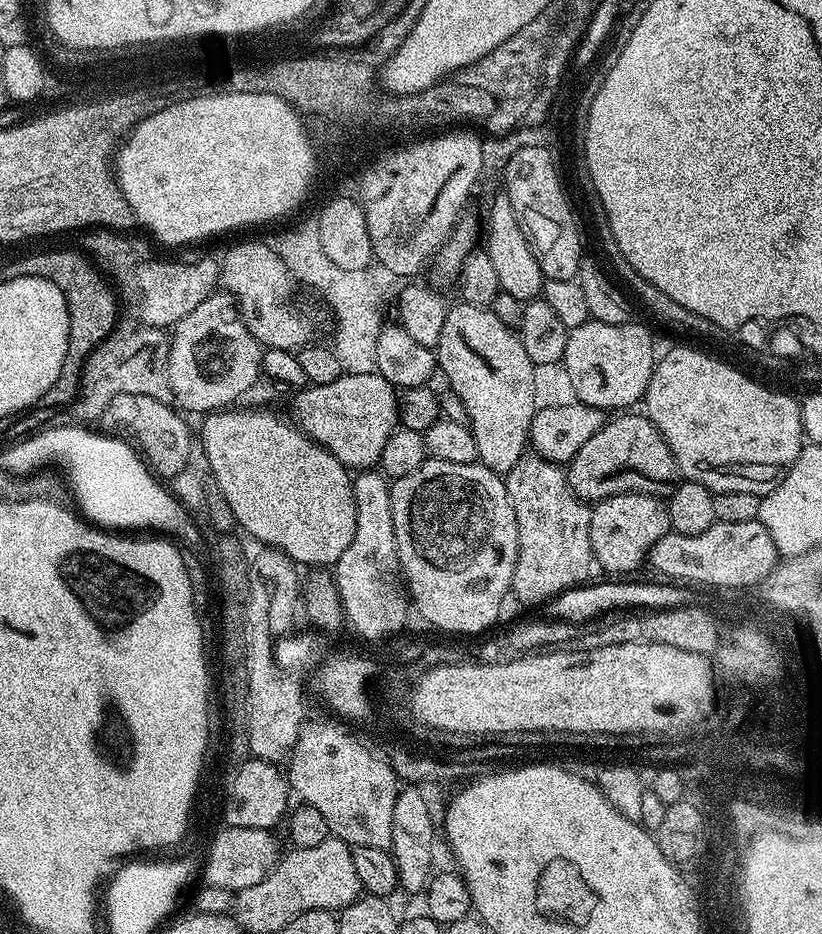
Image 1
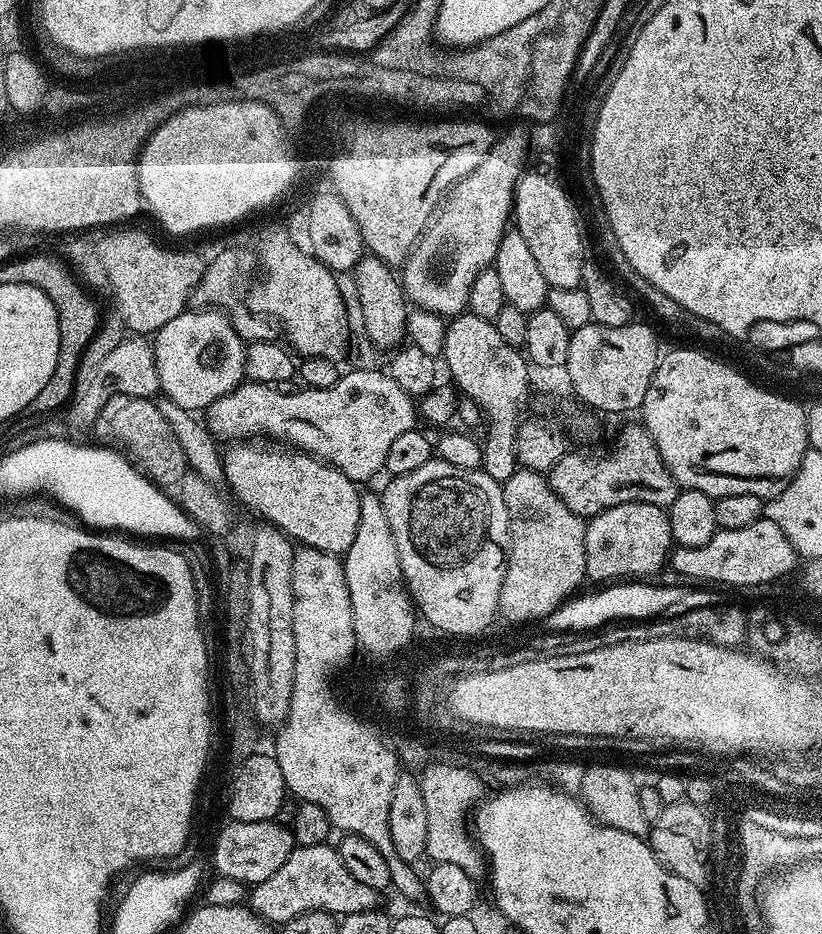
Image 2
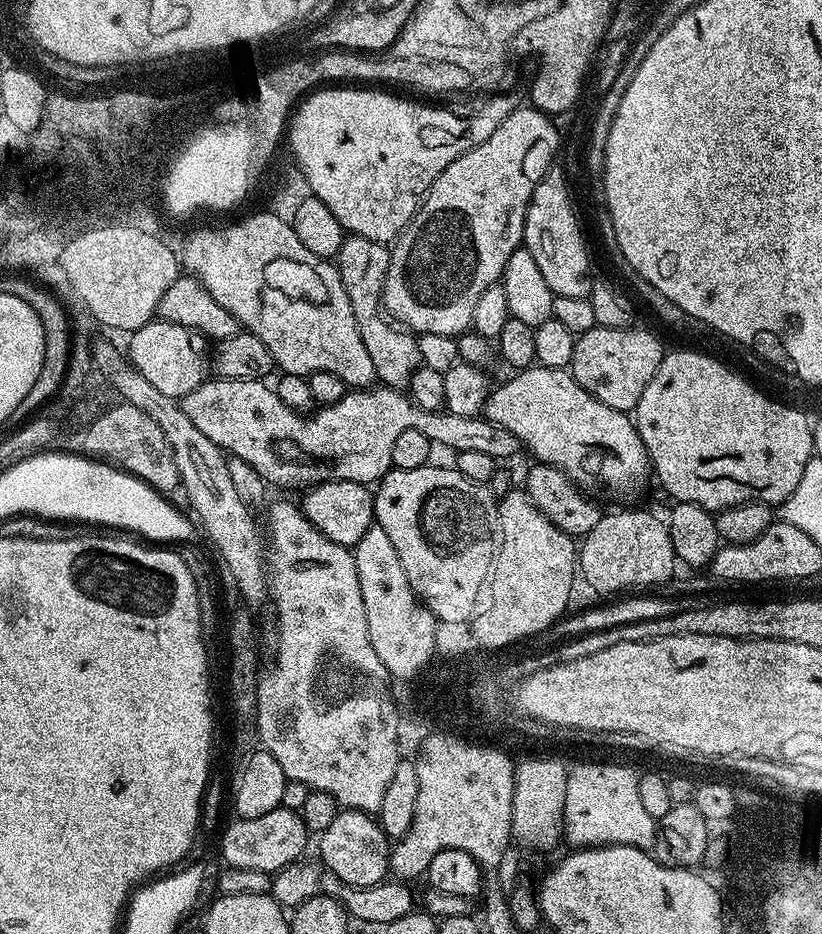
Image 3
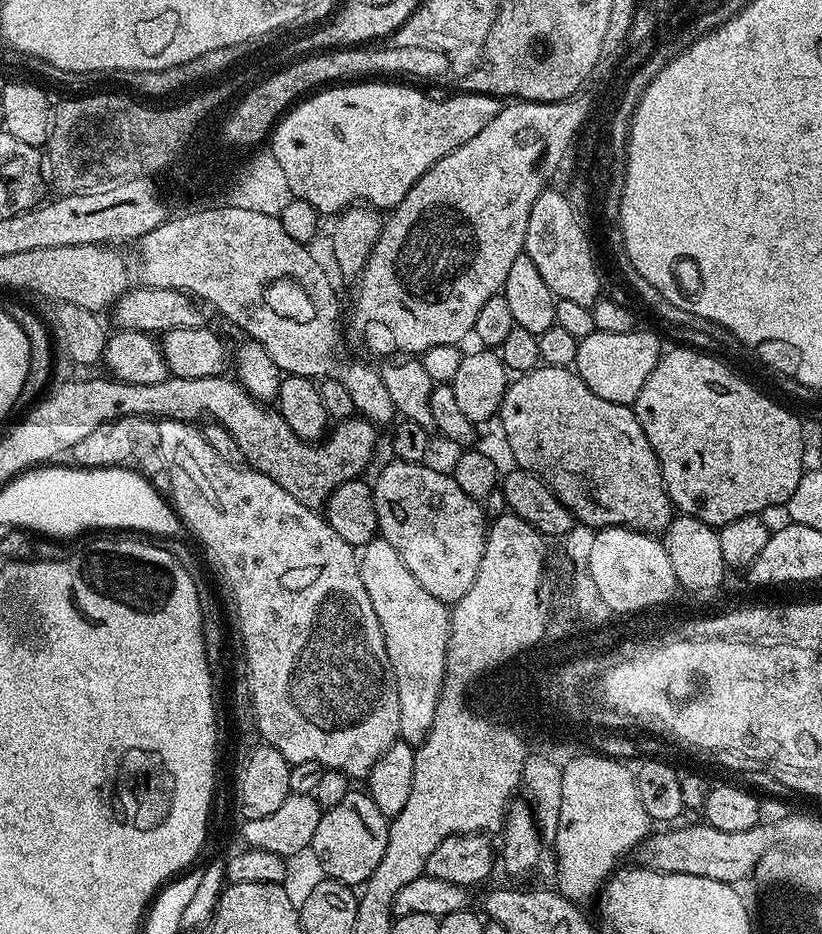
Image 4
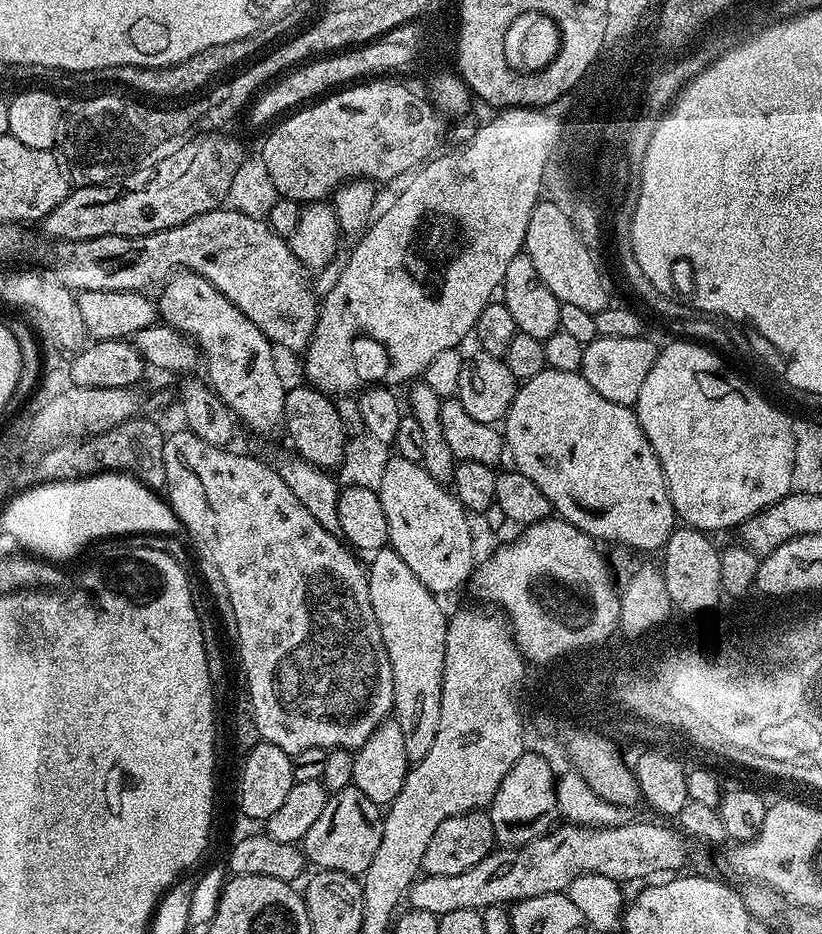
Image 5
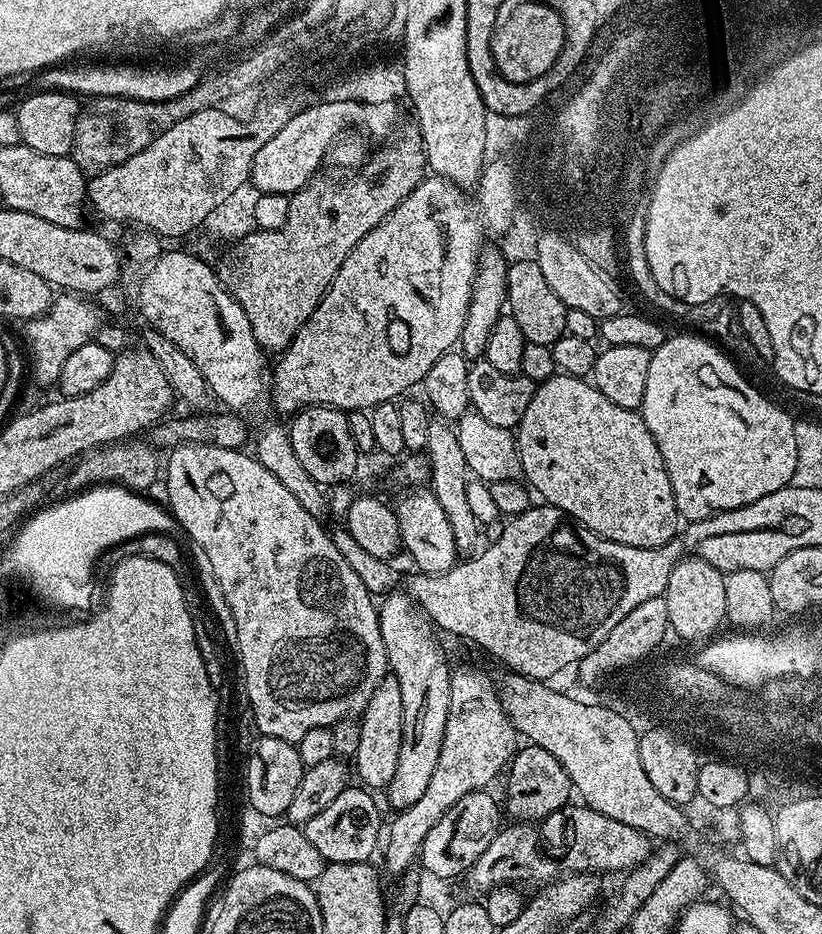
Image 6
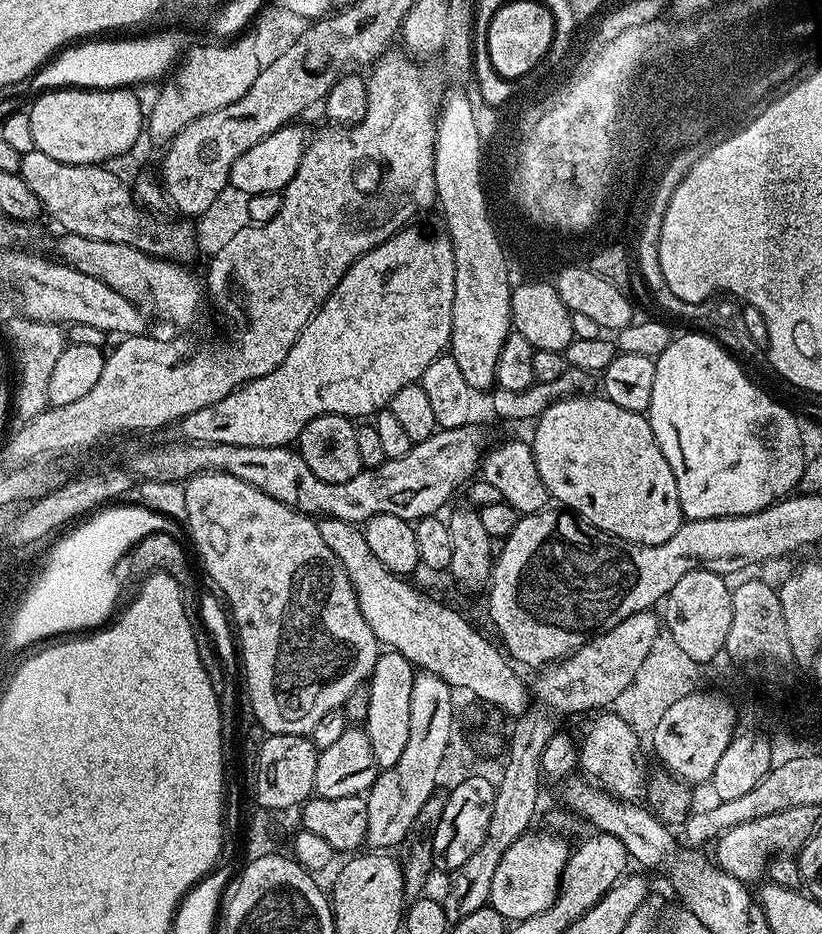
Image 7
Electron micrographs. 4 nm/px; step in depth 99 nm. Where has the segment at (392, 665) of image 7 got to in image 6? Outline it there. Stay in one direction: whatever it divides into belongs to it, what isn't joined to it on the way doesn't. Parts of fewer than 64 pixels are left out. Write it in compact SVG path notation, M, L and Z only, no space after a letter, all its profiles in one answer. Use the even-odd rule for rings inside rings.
M385 674L382 682L378 682L378 690L370 694L370 702L366 702L364 711L359 717L362 735L358 741L358 750L354 757L354 772L360 775L359 783L369 790L387 789L390 778L394 778L394 770L398 767L398 750L402 750L402 686L398 686L398 678Z

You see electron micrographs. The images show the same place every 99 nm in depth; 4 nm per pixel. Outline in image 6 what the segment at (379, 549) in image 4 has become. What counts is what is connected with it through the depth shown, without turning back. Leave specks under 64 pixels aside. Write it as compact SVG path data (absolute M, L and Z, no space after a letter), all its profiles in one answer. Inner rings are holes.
M393 590L387 593L379 601L378 611L390 674L398 678L398 686L402 686L402 750L398 750L398 767L386 789L393 809L399 810L422 798L426 786L430 786L434 766L438 766L438 754L446 734L446 714L450 710L452 672L436 641L437 633L432 621L407 592Z

